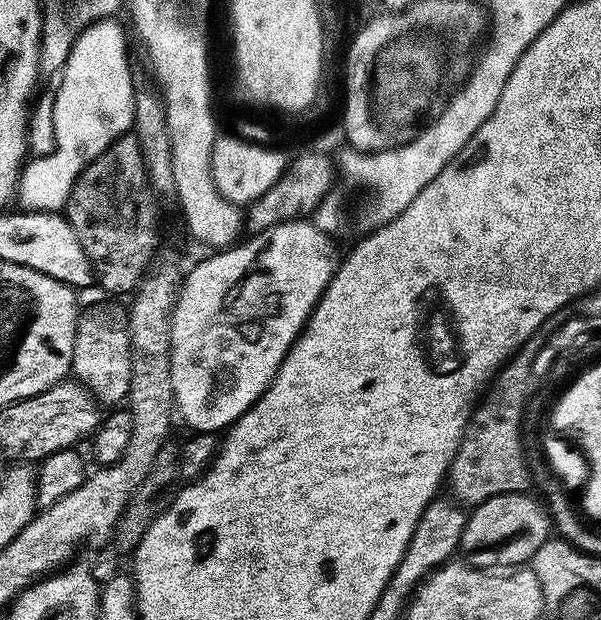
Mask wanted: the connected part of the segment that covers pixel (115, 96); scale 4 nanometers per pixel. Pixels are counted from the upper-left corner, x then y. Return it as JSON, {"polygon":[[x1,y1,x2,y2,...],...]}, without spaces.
{"polygon":[[116,18,98,20,83,29,72,44,64,71,59,77,60,89,56,92,56,101,50,104,54,110,54,150,45,156,29,159,22,168,18,200,24,203,21,205,29,212,63,213,68,207,74,182,85,166,94,162,94,158,101,156,119,136,125,135,133,127,138,88,132,85,132,68,128,65,128,42,124,38,126,28,118,21]]}

